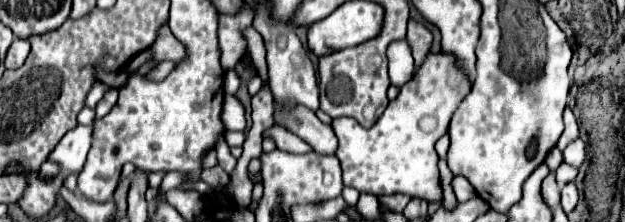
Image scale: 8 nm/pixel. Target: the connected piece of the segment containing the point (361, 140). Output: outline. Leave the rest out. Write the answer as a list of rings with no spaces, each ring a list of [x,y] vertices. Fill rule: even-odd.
[[[429,52],[423,64],[415,70],[413,78],[399,90],[399,96],[389,102],[387,110],[379,118],[379,122],[373,128],[361,128],[353,118],[337,118],[333,120],[333,130],[337,130],[337,158],[341,162],[343,170],[343,184],[351,186],[359,192],[365,194],[405,194],[409,198],[421,198],[429,204],[437,204],[443,198],[441,190],[441,176],[437,168],[437,152],[435,152],[435,142],[447,132],[449,120],[461,100],[469,94],[471,90],[471,78],[457,66],[457,58],[447,52]]]

